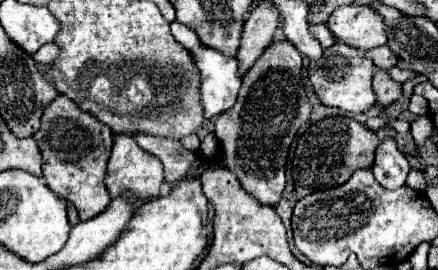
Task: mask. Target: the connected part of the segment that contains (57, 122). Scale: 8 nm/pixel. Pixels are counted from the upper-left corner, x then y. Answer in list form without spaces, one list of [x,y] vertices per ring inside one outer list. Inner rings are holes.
[[[56,96],[56,100],[44,110],[40,132],[34,134],[34,140],[40,144],[44,158],[44,178],[52,192],[58,192],[62,200],[68,200],[76,206],[80,220],[98,216],[110,204],[108,190],[104,186],[106,164],[114,144],[114,136],[98,122],[94,116],[82,112],[66,96]]]

